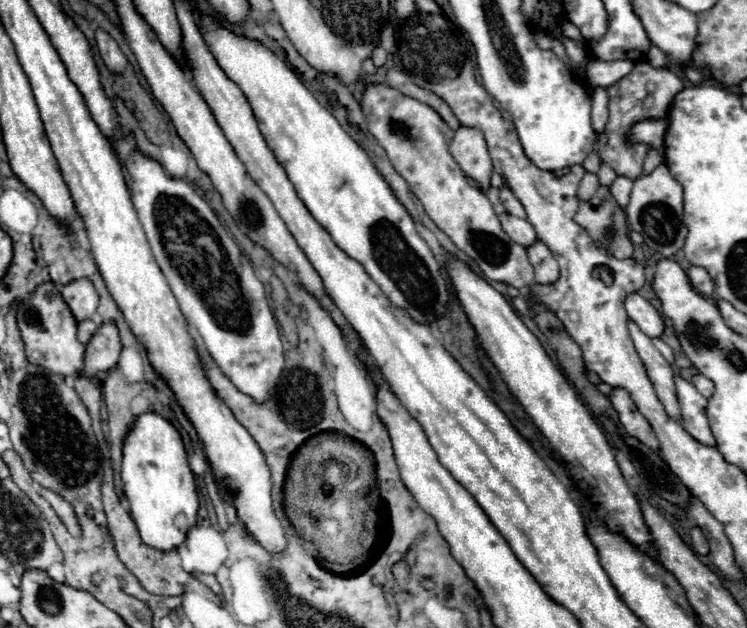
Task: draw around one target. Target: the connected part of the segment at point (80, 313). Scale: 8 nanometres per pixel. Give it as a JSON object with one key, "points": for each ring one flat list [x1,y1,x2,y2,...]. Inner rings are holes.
{"points":[[78,279,60,289,62,299,70,307,74,319,80,323,84,319,92,319,98,307,98,293,88,279]]}

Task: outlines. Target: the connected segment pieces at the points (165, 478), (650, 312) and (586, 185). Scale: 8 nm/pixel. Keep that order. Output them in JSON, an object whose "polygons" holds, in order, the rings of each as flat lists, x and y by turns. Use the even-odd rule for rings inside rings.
{"polygons":[[[142,413,136,417,124,443,122,483,142,541,148,547,160,549,164,553,178,549,188,535,188,529,196,525,198,493,180,433,160,415],[178,515,180,525,176,523]],[[630,293,624,299,624,309,628,313,628,319,634,321,648,337,660,337,664,329,664,321,660,313,638,293]],[[586,173,584,179,580,181,580,187,578,187,578,199,580,199,580,201,590,201,598,187,600,187,598,177,592,175,592,173]]]}

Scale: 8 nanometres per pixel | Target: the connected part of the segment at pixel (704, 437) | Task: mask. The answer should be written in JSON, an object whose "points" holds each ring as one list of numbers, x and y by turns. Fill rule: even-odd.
{"points":[[676,375,676,393,682,409,682,427,702,445,716,447,716,439,706,419,706,397,702,397,690,381]]}

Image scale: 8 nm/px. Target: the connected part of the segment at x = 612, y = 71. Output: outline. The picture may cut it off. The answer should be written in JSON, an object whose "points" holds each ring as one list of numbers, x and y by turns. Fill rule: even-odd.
{"points":[[592,59,588,63,588,67,586,67,588,85,590,85,590,89,594,89,598,85,610,87,620,77,628,75,632,71,632,67,634,67,632,61,600,61,600,59]]}

